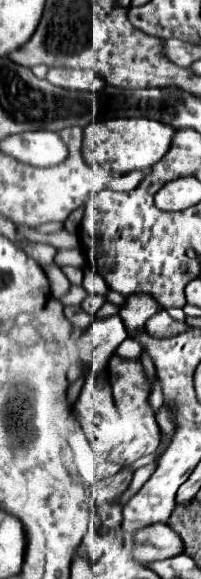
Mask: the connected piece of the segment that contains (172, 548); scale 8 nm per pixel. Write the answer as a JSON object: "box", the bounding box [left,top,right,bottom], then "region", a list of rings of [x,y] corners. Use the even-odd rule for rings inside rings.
{"box":[127,523,185,563],"region":[[[155,523],[143,531],[135,531],[127,547],[131,551],[131,557],[141,563],[171,559],[185,551],[181,537],[167,523]]]}

